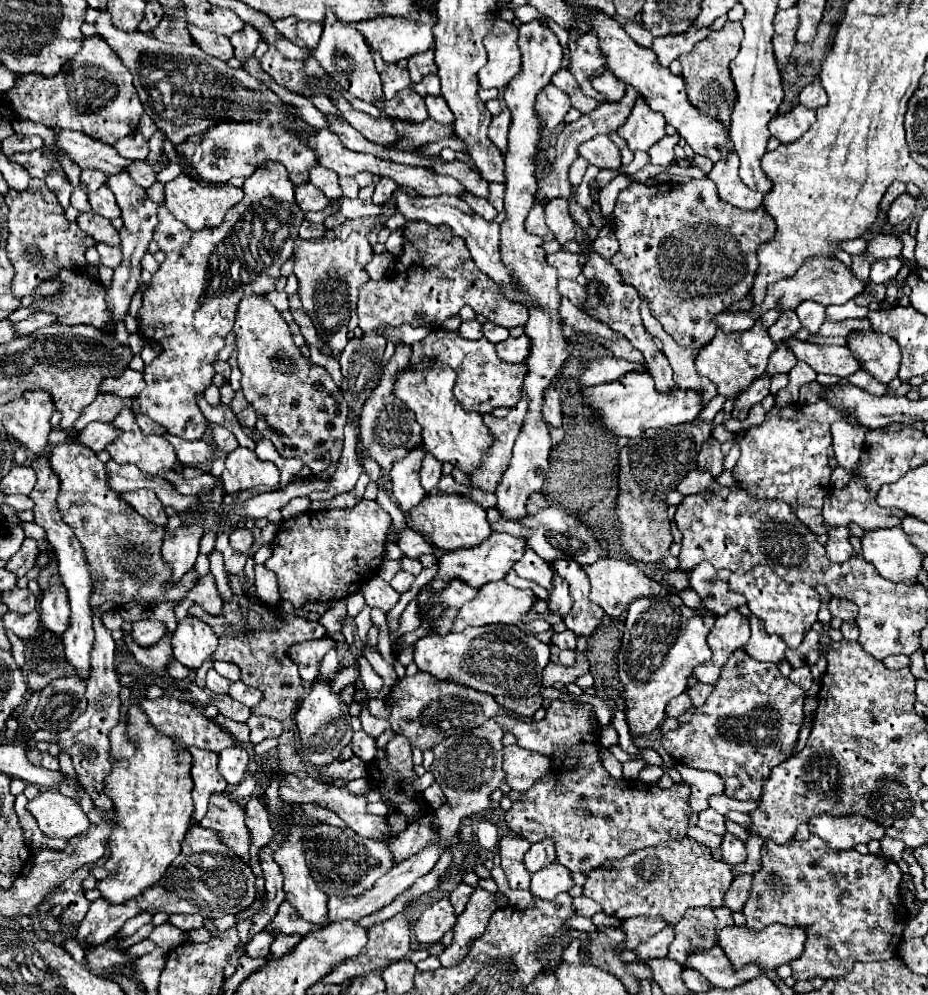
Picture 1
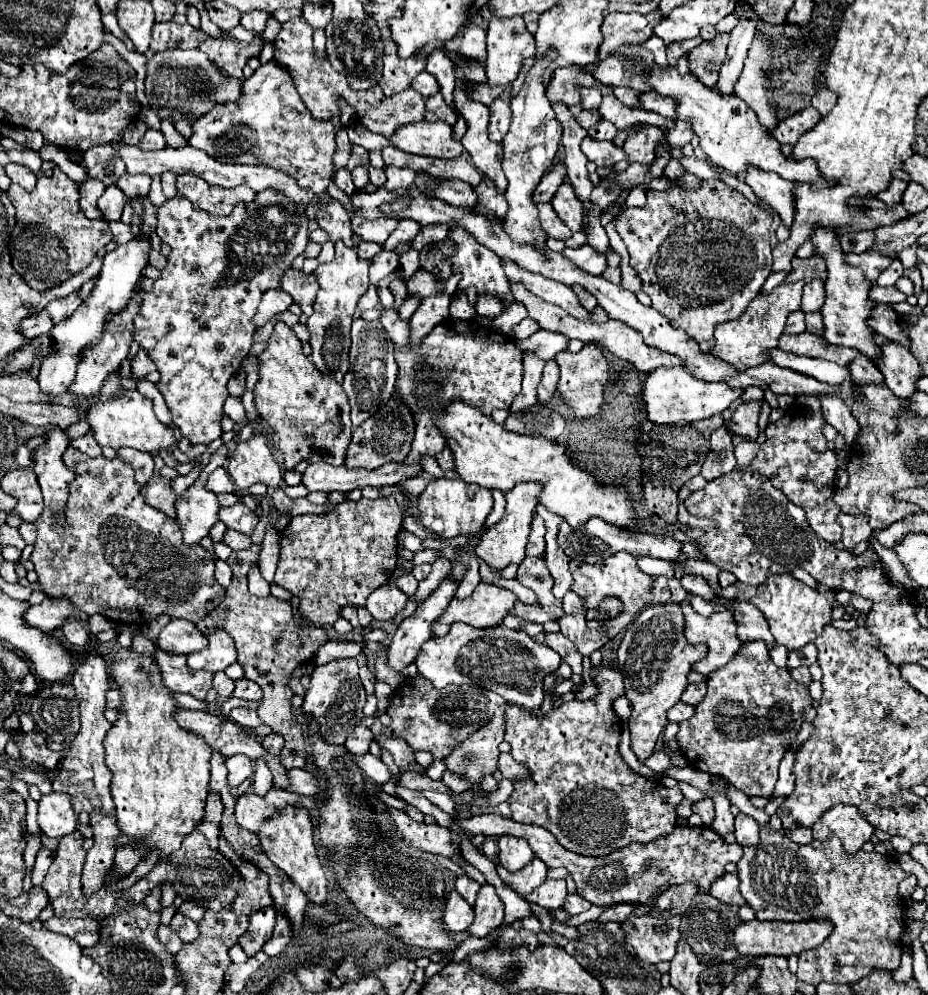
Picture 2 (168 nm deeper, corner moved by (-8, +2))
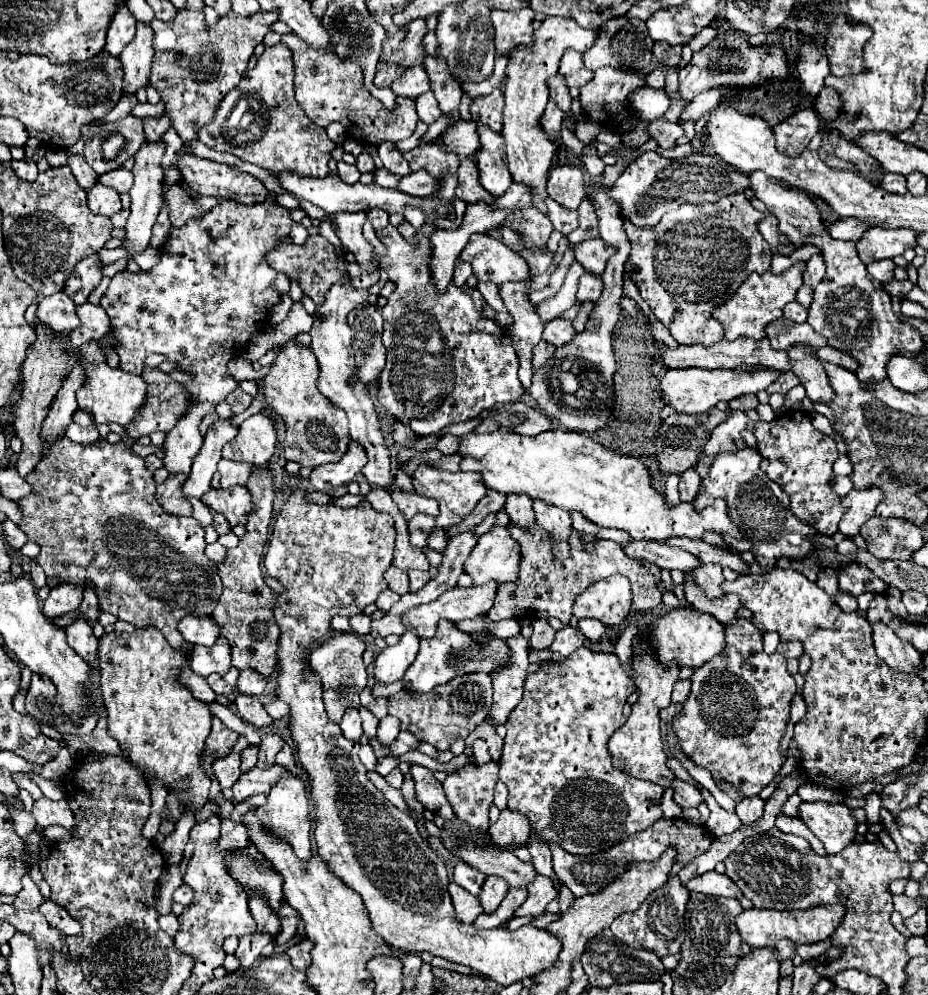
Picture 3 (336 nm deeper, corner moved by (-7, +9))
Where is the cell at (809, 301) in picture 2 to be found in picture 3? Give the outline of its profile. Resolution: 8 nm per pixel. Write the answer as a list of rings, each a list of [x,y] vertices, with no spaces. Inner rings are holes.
[[[816,254],[816,256],[812,256],[808,262],[806,262],[806,270],[804,270],[804,284],[806,286],[810,286],[810,288],[816,288],[820,282],[822,282],[822,278],[824,278],[824,260],[822,260],[822,256],[820,254]]]

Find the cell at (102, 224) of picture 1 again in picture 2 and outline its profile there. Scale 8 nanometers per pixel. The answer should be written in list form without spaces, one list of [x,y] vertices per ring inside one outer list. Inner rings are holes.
[[[87,177],[85,183],[79,185],[79,193],[81,193],[81,201],[79,201],[79,203],[81,203],[83,213],[85,213],[89,219],[99,219],[99,217],[103,217],[101,211],[97,209],[97,199],[99,199],[99,195],[101,195],[103,191],[105,191],[105,185],[99,183],[99,179]]]

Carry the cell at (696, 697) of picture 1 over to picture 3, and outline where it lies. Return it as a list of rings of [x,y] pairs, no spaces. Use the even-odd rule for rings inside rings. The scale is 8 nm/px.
[[[678,680],[678,682],[674,684],[672,702],[686,702],[688,696],[690,696],[690,680]]]

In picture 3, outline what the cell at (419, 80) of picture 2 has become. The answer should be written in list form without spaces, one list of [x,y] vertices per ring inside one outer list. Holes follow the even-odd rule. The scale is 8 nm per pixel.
[[[414,66],[408,68],[394,84],[390,86],[396,96],[406,96],[406,98],[418,98],[420,94],[430,90],[430,80],[424,70],[424,66]]]

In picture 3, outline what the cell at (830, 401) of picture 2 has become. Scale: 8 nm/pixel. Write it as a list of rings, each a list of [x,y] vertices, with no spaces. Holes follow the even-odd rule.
[[[794,346],[788,350],[788,354],[792,360],[792,372],[800,378],[808,398],[812,402],[830,404],[836,398],[836,392],[830,386],[824,368],[816,360],[816,354],[810,352],[810,348],[806,346]]]

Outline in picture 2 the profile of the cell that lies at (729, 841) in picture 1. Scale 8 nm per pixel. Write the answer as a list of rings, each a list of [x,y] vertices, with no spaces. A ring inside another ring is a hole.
[[[739,813],[735,817],[735,837],[739,845],[755,845],[759,841],[759,825],[753,817]]]

